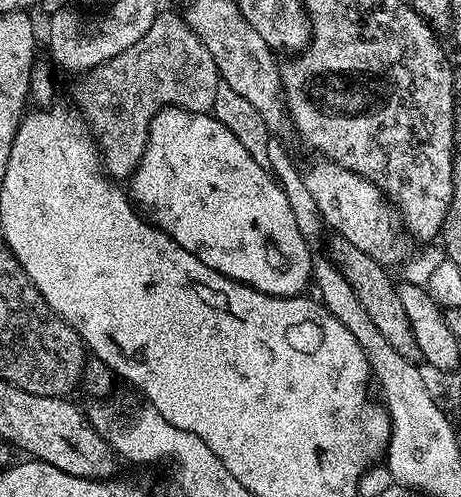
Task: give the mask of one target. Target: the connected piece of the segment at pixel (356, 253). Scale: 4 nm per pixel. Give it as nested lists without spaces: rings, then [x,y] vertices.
[[[334,235],[331,240],[330,251],[328,250],[329,259],[338,266],[340,273],[344,273],[356,297],[360,297],[360,305],[364,305],[372,325],[380,329],[380,337],[384,337],[384,341],[388,341],[388,345],[392,345],[392,349],[396,349],[400,357],[411,361],[421,360],[420,345],[416,345],[416,337],[412,337],[412,325],[408,325],[408,313],[404,313],[404,305],[400,305],[395,280],[390,280],[390,275],[386,272],[389,270],[372,257],[368,257],[368,253],[360,253],[360,249],[352,245],[352,241],[339,235]]]

